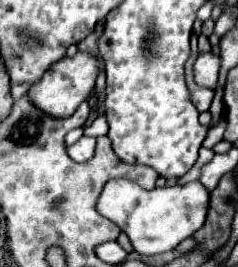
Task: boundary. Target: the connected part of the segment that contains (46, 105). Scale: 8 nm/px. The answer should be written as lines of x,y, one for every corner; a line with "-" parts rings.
78,52
74,58
62,58
54,62
50,70
46,70
46,74
38,80
38,84
32,84
34,88
30,88
28,98
38,110
46,112
52,118
68,118
74,114
78,104
88,98
90,90
94,88
100,66
102,66
100,58
94,58
92,54
84,54
84,52

